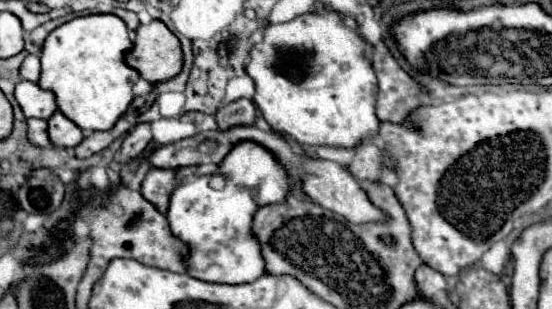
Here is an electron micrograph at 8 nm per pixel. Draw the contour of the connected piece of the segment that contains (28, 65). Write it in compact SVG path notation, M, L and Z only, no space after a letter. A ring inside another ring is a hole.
M29 54L29 56L23 60L23 64L21 64L21 68L19 68L19 78L29 80L29 82L37 82L37 80L39 80L39 58L37 58L37 56Z

